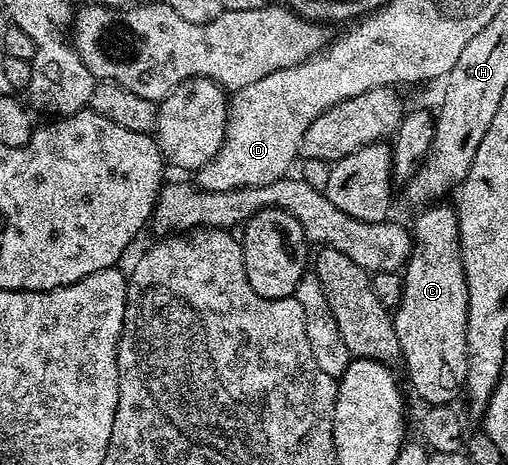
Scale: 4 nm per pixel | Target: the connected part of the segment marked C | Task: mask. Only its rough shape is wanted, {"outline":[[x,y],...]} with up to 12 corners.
{"outline":[[452,207],[412,225],[393,325],[428,405],[462,395],[469,286]]}

